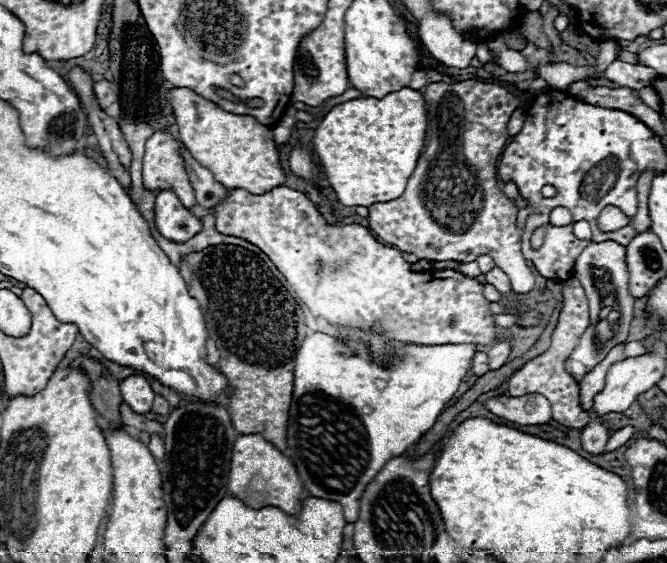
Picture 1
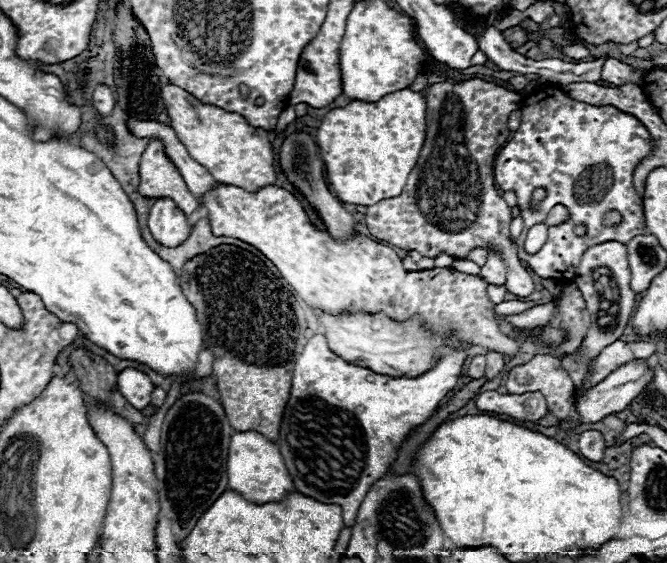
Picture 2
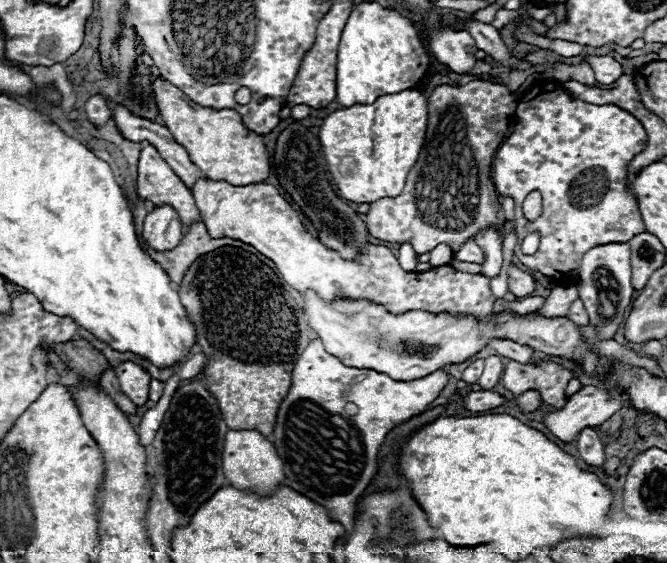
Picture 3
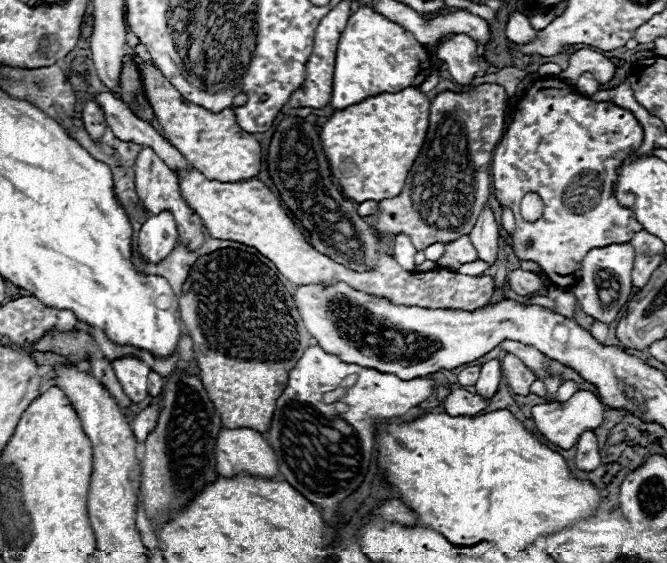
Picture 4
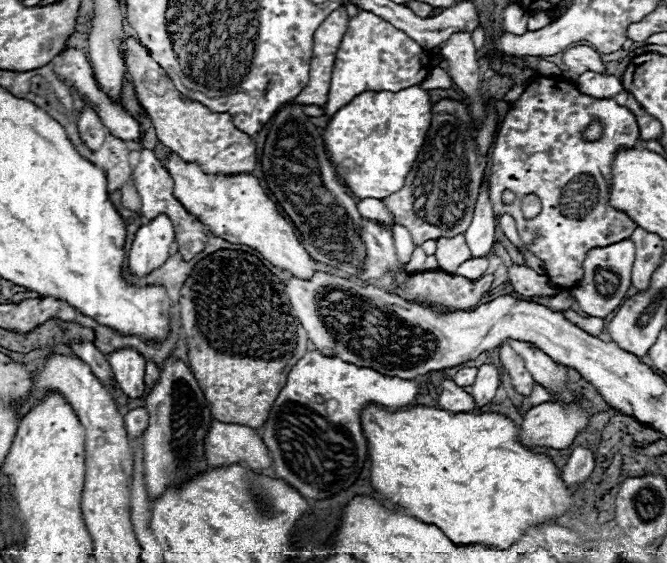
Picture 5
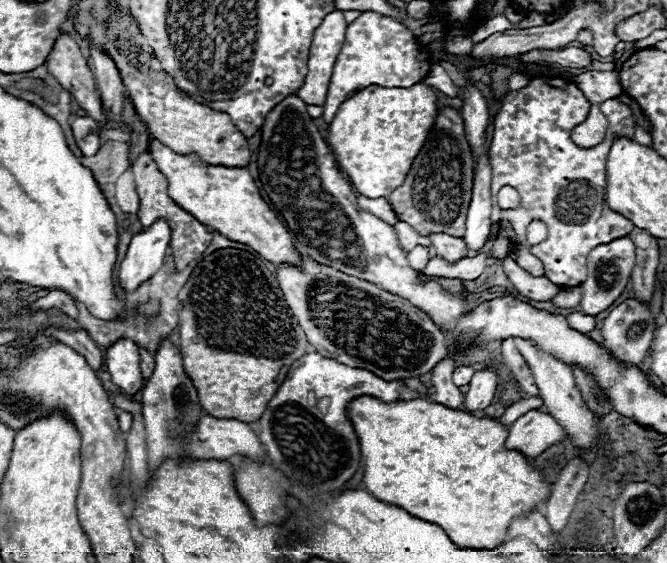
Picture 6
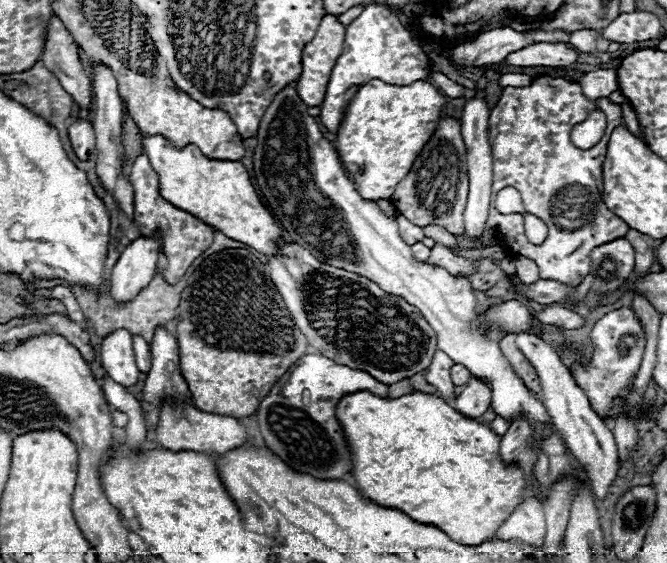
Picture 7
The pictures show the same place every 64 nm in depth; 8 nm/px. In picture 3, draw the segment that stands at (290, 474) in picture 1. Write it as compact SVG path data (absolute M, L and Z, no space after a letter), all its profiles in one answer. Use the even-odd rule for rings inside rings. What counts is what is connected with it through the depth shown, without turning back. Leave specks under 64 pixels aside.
M228 430L222 448L222 470L230 484L240 490L254 488L260 494L272 492L278 484L284 482L284 470L280 464L280 456L272 442L268 442L256 430Z

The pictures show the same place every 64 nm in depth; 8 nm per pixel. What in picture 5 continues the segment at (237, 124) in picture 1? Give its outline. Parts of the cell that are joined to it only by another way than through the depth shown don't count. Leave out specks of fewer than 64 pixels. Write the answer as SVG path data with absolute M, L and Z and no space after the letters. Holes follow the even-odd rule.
M132 36L124 38L124 66L126 66L126 80L132 82L136 98L144 108L146 116L152 120L156 128L158 140L176 152L180 158L188 162L198 162L198 166L208 174L240 174L252 172L256 166L256 144L254 140L240 132L228 112L212 112L200 102L178 94L168 74L158 66L152 54Z

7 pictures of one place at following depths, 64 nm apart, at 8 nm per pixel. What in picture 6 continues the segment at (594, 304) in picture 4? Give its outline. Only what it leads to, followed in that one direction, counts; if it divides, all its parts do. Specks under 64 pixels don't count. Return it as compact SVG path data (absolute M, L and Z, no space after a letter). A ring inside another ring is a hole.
M620 238L620 240L612 240L608 244L600 244L596 246L590 256L588 256L588 278L582 286L582 302L580 302L580 308L594 316L602 310L606 310L620 294L622 290L626 288L628 280L630 280L630 274L632 274L632 268L634 268L634 244L630 238Z

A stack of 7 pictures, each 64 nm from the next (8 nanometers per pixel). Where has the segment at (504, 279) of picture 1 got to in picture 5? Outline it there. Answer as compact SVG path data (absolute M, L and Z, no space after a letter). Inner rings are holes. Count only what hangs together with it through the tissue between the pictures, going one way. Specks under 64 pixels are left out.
M484 174L472 222L470 222L468 230L464 232L464 238L466 238L466 244L472 252L472 256L476 256L476 258L488 256L488 252L494 244L494 228L496 228L496 218L494 218L492 202L488 198L488 174Z

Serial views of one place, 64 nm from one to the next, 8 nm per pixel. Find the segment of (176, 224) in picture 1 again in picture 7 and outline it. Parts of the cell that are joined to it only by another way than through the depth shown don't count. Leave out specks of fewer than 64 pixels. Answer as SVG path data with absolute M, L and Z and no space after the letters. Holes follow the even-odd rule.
M140 236L136 242L126 246L120 254L118 262L112 268L108 294L116 304L132 302L142 288L156 274L156 264L160 256L160 238L144 238Z

